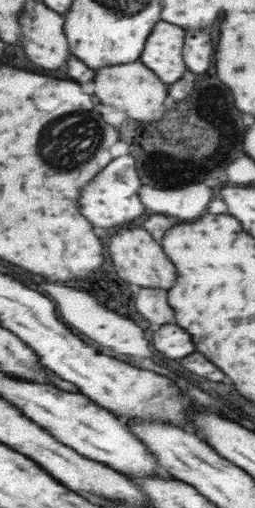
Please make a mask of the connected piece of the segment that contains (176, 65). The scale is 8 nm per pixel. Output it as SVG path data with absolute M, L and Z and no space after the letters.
M162 20L162 24L154 28L142 56L142 62L152 68L168 86L182 80L182 76L190 70L186 64L186 40L186 28Z

